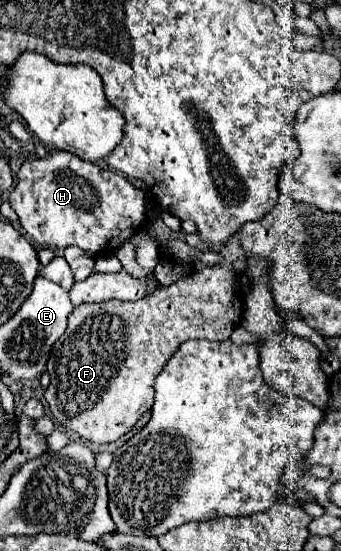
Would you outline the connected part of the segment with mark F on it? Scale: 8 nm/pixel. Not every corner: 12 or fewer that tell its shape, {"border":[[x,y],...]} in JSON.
{"border":[[223,265],[141,301],[75,307],[45,399],[91,443],[153,407],[187,339],[225,341]]}

